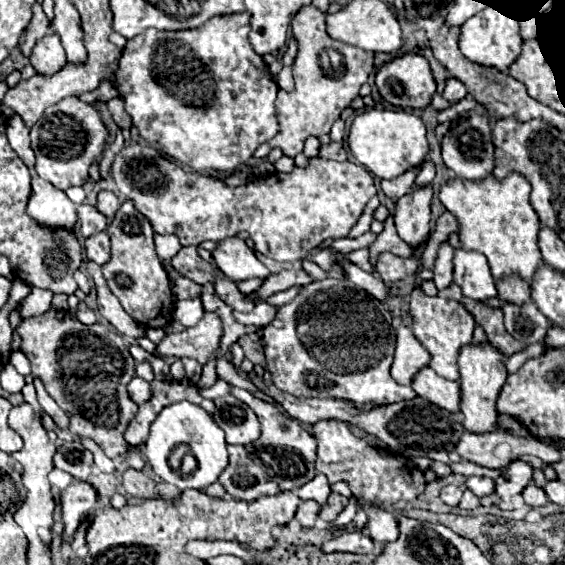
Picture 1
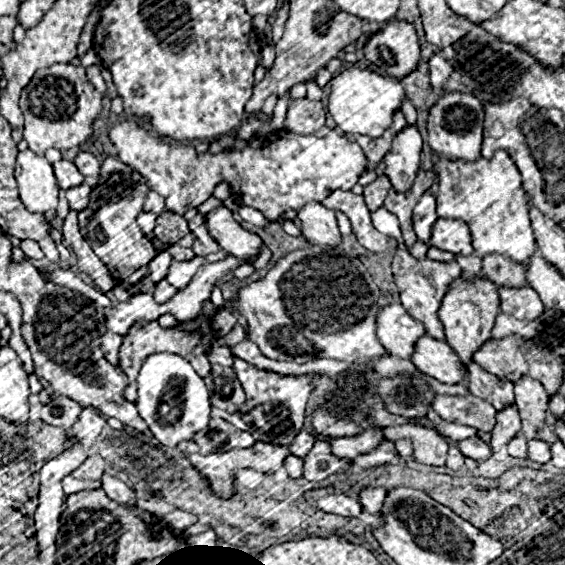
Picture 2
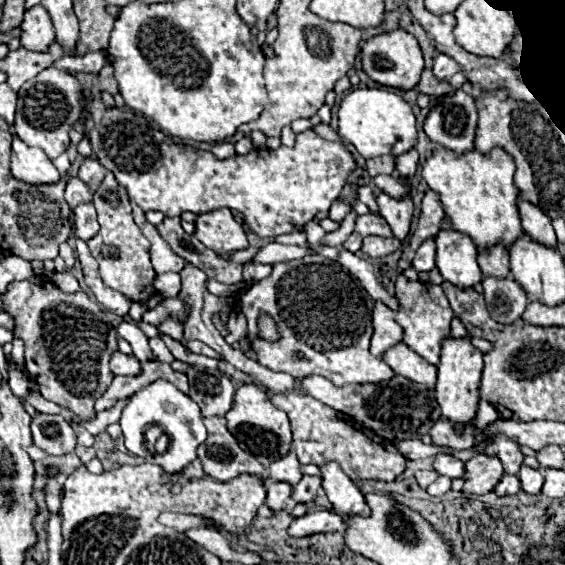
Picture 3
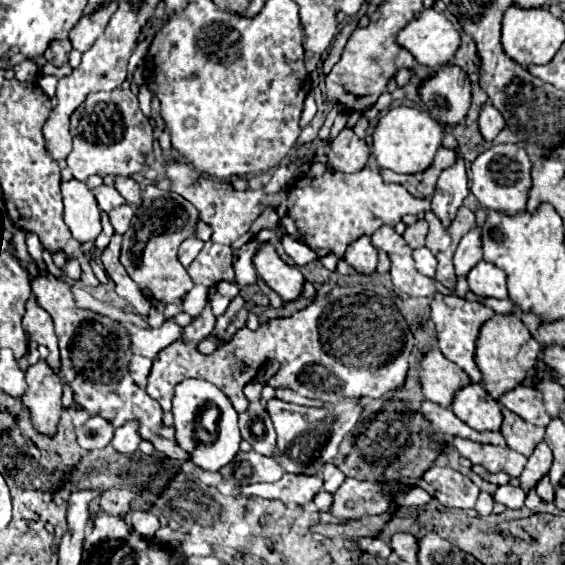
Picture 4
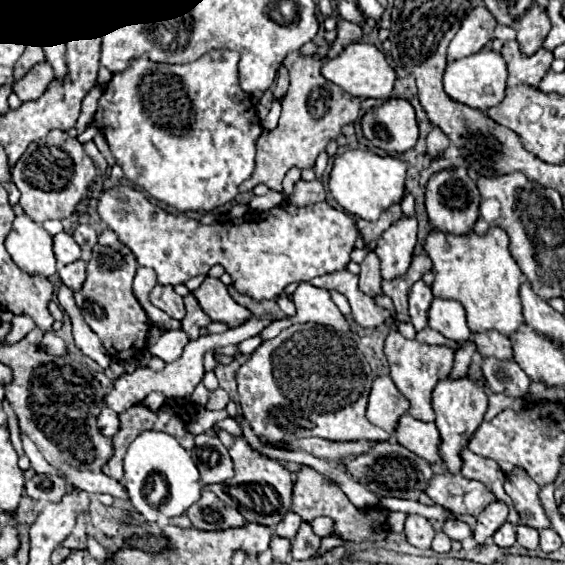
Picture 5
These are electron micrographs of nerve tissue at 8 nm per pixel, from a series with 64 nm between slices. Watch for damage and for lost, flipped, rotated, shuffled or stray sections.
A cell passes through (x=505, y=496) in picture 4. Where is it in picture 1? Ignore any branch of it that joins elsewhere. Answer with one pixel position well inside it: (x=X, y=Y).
(x=482, y=487)

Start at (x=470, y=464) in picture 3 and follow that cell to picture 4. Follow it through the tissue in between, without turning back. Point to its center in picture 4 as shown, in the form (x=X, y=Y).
(x=538, y=467)

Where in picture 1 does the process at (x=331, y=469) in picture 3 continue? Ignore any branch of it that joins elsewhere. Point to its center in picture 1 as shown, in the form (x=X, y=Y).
(x=384, y=528)

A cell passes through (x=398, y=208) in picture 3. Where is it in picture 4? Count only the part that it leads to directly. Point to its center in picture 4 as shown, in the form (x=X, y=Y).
(x=451, y=192)

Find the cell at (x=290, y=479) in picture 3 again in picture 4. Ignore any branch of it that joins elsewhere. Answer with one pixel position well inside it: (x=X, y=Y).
(x=333, y=478)

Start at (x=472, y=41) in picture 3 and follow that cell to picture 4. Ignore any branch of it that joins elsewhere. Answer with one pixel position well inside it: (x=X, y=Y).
(x=532, y=38)

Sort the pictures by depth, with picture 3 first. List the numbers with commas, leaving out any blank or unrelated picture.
3, 1, 5, 2, 4

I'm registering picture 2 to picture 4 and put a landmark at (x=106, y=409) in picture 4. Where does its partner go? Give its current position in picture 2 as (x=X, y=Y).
(x=74, y=383)

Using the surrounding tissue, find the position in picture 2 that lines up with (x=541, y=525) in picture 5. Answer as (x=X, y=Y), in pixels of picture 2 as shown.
(x=553, y=443)

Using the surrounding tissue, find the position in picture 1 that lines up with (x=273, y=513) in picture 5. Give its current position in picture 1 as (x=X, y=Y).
(x=302, y=473)

